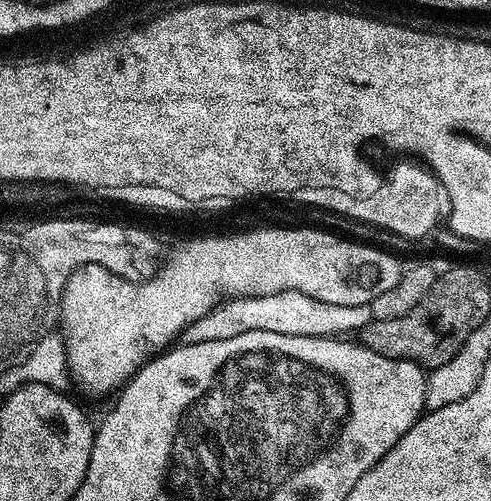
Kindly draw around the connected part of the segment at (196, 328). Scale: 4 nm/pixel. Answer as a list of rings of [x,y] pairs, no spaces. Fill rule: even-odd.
[[[282,291],[259,297],[224,298],[209,313],[193,321],[185,332],[186,342],[225,341],[225,337],[237,337],[237,333],[285,333],[293,337],[347,337],[362,331],[371,322],[368,305],[329,305],[329,301],[317,301],[317,297],[305,297],[305,293]]]

